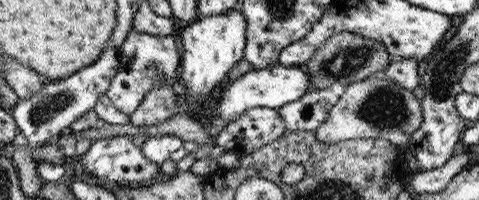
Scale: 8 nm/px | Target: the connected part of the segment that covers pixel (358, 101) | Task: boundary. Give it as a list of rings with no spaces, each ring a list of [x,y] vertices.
[[[391,78],[351,82],[329,111],[327,120],[315,130],[316,139],[335,144],[347,140],[379,140],[397,147],[410,146],[412,136],[423,124],[421,100]]]

